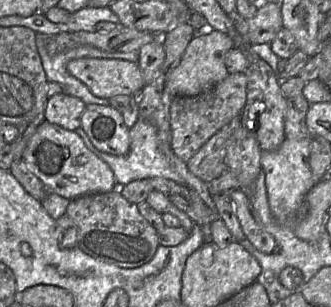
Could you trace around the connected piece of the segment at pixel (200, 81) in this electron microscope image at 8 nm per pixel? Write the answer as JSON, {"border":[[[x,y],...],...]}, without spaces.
{"border":[[[213,30],[205,35],[193,37],[180,63],[169,77],[167,89],[171,97],[196,96],[223,81],[229,75],[225,67],[225,57],[227,52],[233,47],[234,43],[232,39],[217,30]]]}

